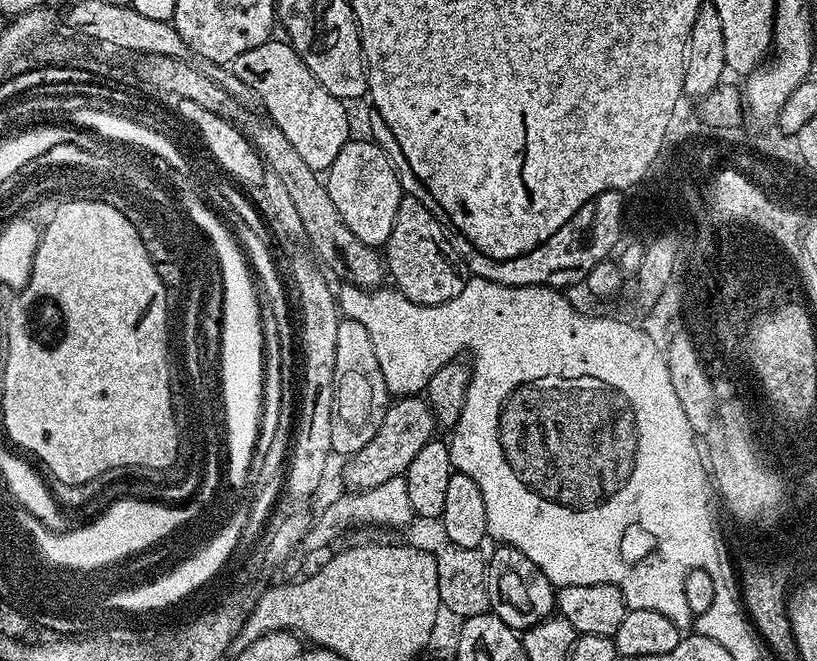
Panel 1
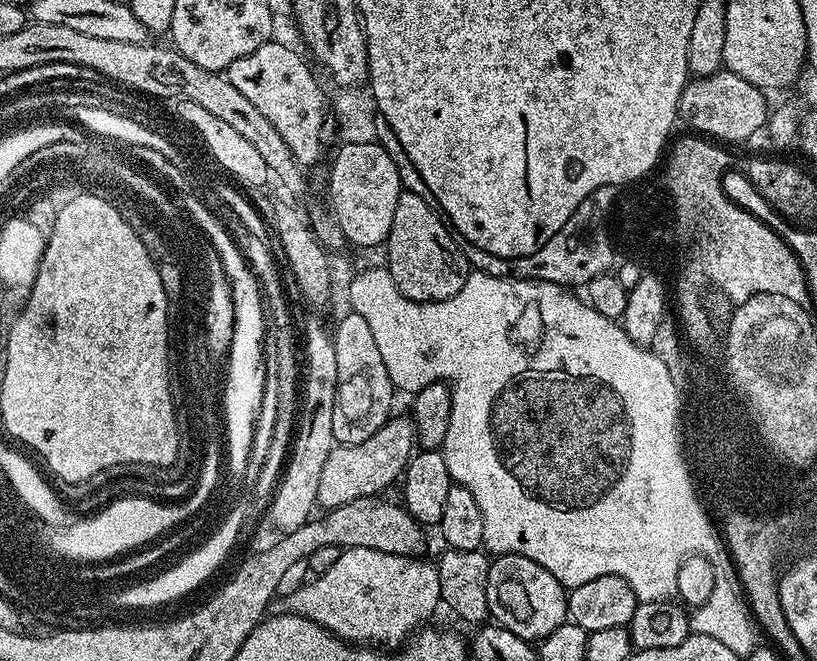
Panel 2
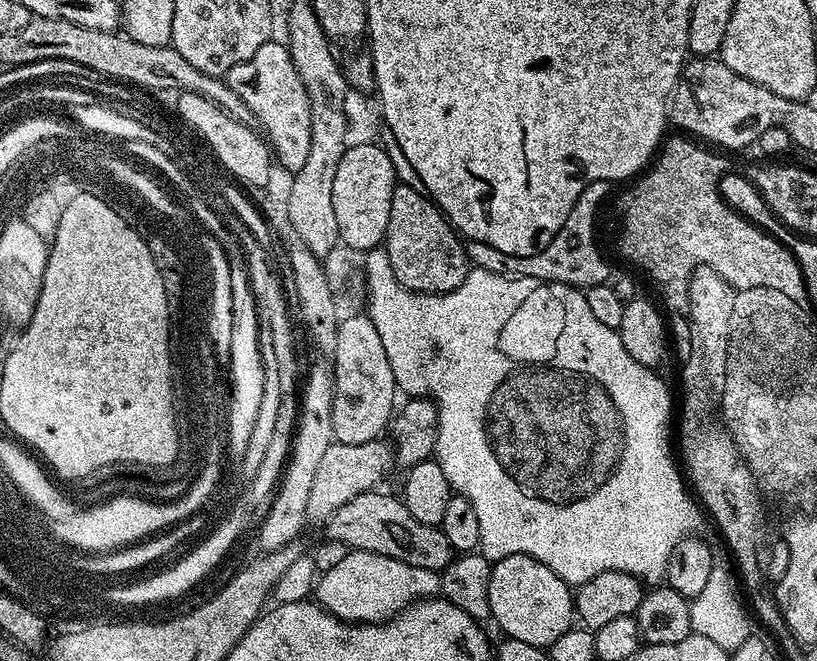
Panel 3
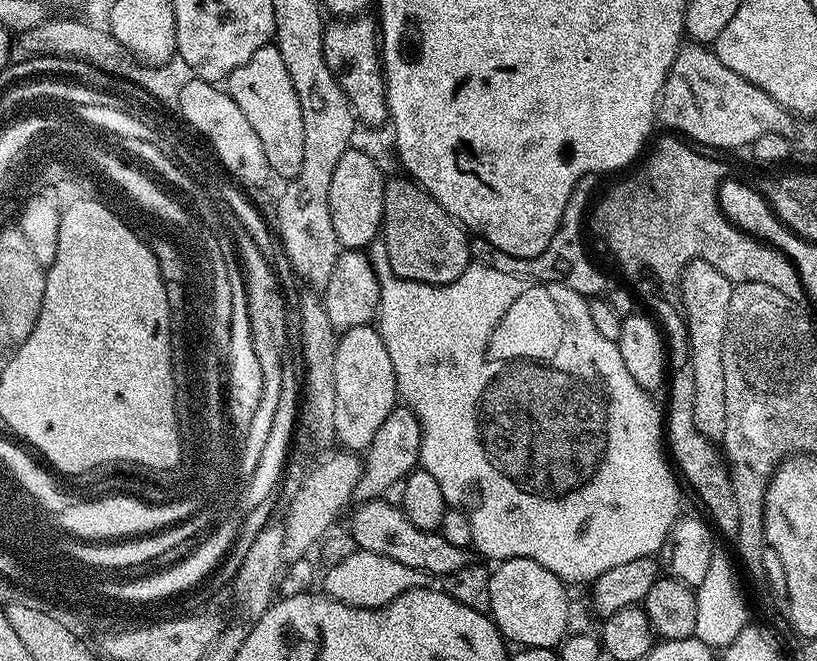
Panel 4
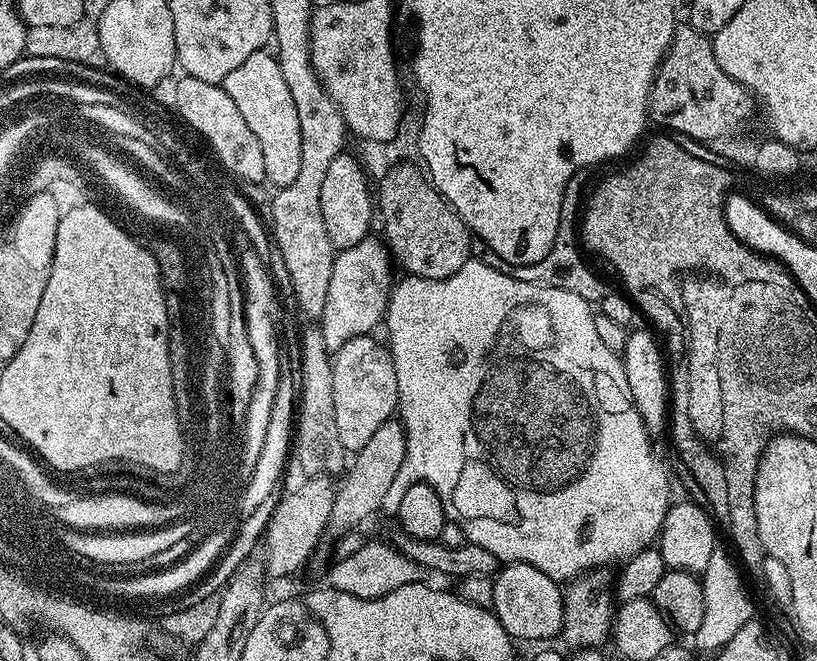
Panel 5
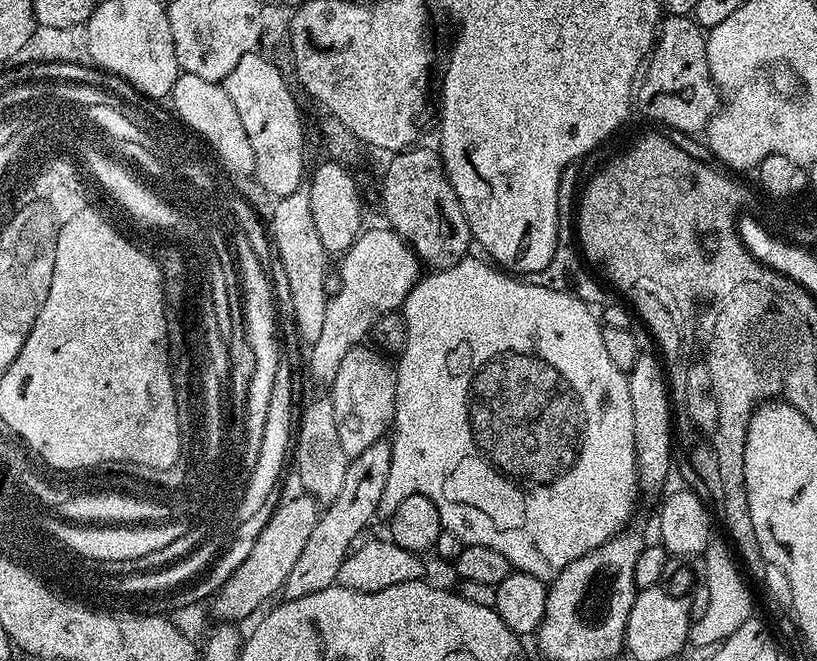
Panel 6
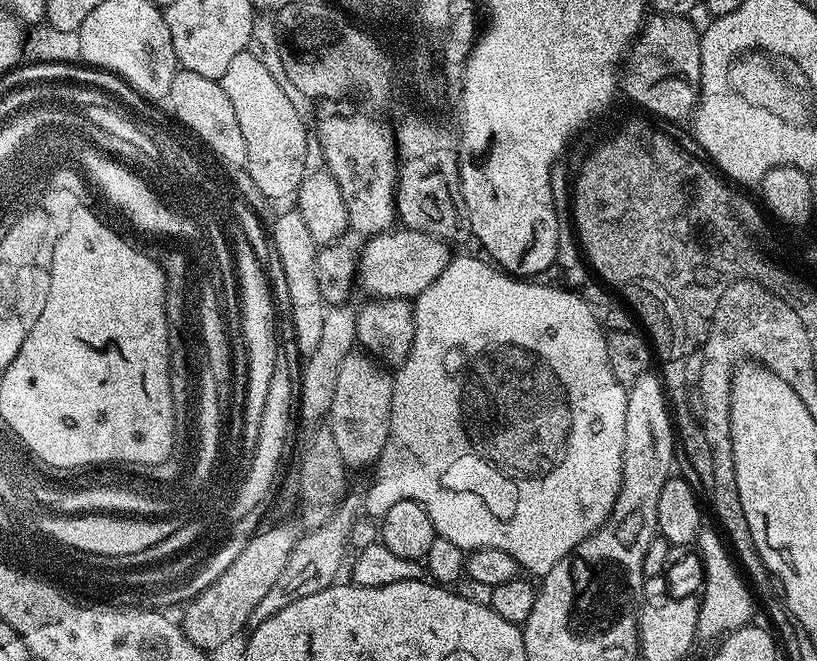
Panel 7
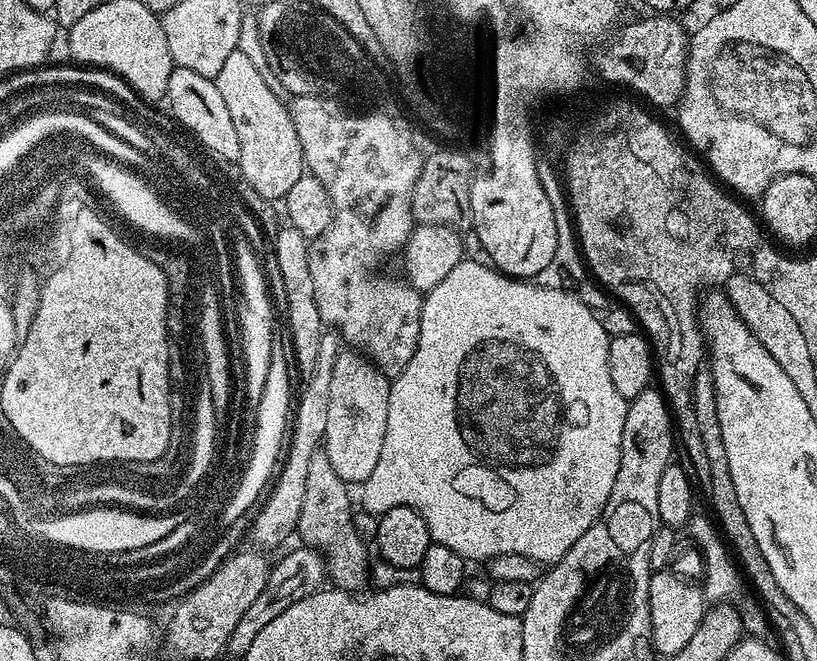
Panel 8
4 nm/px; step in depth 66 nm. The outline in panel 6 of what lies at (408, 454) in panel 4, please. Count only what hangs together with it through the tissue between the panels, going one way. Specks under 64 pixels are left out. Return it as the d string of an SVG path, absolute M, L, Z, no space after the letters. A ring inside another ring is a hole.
M387 439L374 442L362 454L351 457L346 466L346 478L342 478L342 491L338 498L330 502L317 515L314 530L310 530L310 538L298 562L294 562L294 570L290 570L290 578L286 578L282 589L284 600L302 598L306 594L318 594L318 590L333 587L340 579L340 567L348 553L357 543L356 535L368 524L368 519L377 515L382 500L382 490L386 488L386 478L390 476L390 458L392 445Z

